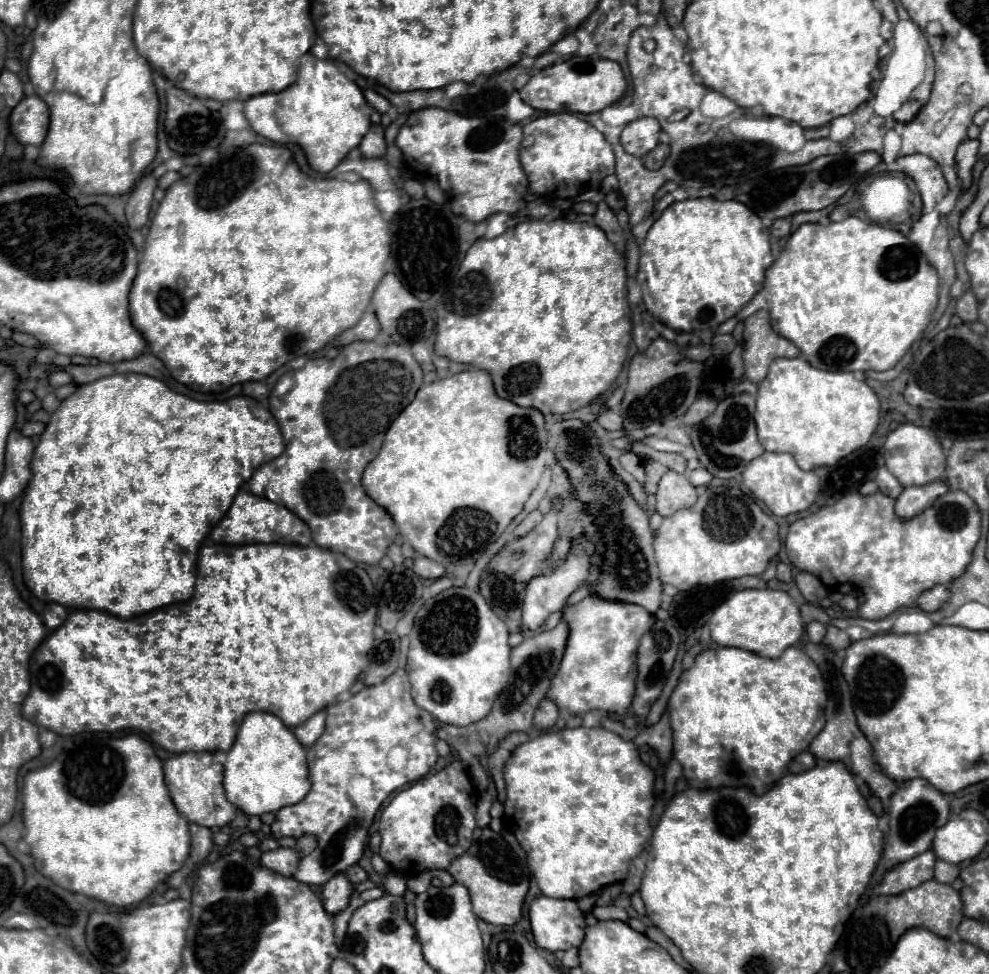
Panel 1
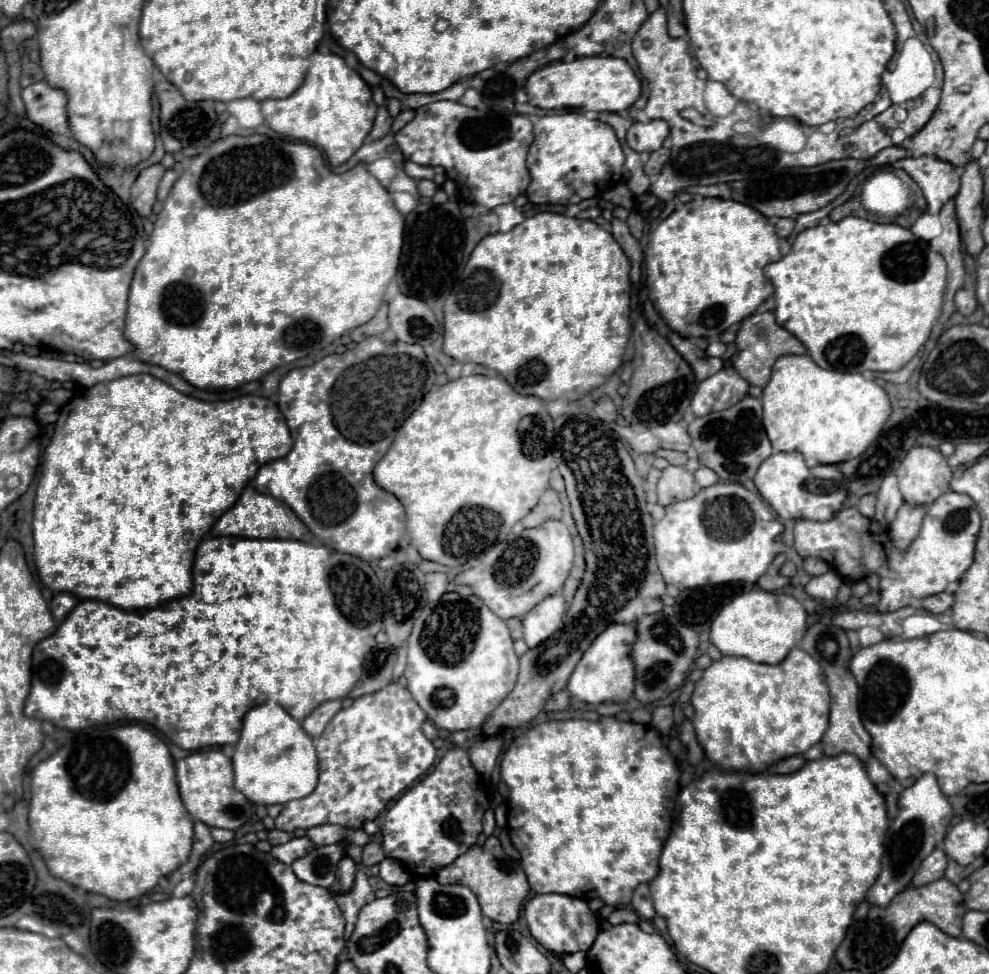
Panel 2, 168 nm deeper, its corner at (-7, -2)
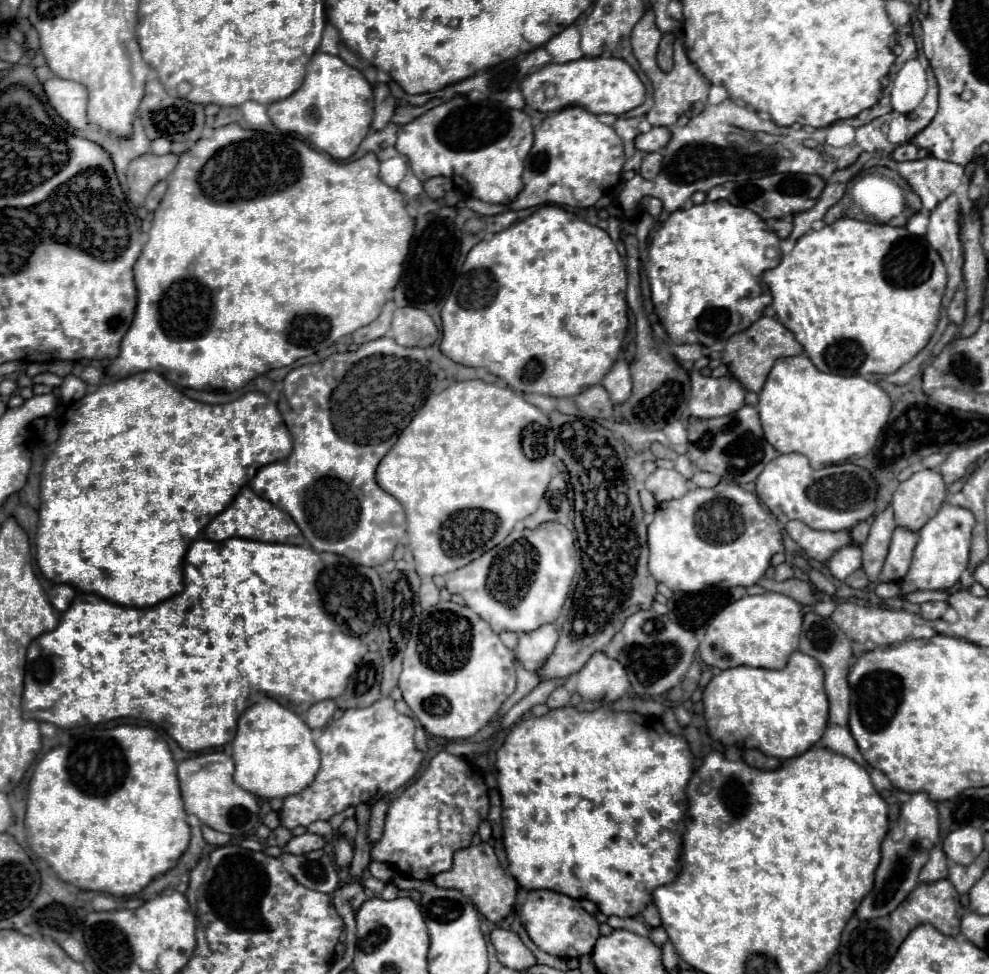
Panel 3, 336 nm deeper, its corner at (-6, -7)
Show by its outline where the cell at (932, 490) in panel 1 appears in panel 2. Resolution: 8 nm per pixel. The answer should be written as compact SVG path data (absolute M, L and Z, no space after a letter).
M901 505L893 525L889 525L889 537L897 549L907 549L907 545L917 537L925 513L927 505Z

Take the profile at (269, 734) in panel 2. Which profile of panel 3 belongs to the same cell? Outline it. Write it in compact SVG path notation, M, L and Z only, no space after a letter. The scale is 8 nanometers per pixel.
M268 696L252 704L240 716L238 732L232 740L232 758L236 764L234 782L266 800L302 792L312 784L320 768L320 754L308 724L296 712Z

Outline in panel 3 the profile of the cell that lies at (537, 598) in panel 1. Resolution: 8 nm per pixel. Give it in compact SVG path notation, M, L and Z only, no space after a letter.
M554 624L540 626L534 632L520 634L516 646L516 660L530 672L540 670L540 666L548 660L558 642L558 630Z

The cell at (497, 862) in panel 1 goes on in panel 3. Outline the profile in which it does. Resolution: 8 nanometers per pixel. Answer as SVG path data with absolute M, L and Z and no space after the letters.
M478 844L478 846L468 846L462 850L456 850L454 866L448 872L442 872L436 878L432 878L432 882L440 888L460 890L464 896L468 896L472 900L472 904L478 908L478 912L484 914L492 922L500 922L502 918L506 918L516 900L516 880L508 872L502 870L490 844Z

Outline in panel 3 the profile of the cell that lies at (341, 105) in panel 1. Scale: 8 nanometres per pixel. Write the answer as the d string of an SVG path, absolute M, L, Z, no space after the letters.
M316 52L312 56L312 60L306 66L306 78L304 84L288 98L278 100L274 104L268 106L268 114L274 122L276 128L280 128L282 132L296 132L302 138L306 138L314 148L328 152L332 158L336 160L348 160L360 146L360 142L364 140L364 136L370 132L372 126L372 86L370 82L362 76L360 70L356 70L354 66L348 66L342 58L332 56L332 54L324 54L324 52Z

